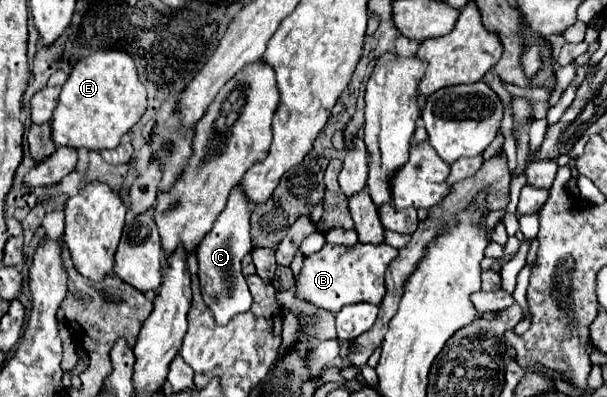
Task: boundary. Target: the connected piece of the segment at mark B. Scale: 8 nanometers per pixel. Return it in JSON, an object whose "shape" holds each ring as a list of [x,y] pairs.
{"shape":[[[325,244],[319,252],[305,256],[303,268],[295,278],[295,296],[333,314],[347,304],[379,304],[385,294],[385,270],[395,256],[397,250],[387,244],[357,244],[353,248]]]}

